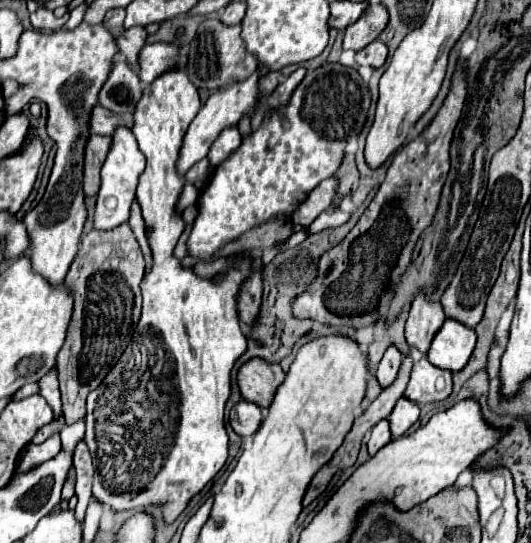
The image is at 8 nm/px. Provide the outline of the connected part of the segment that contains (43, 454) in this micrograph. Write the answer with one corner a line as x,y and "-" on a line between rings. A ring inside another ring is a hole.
59,432
50,436
42,444
35,445
31,443
25,449
19,458
16,472
24,473
38,466
41,463
50,460
56,456
61,449
61,440

